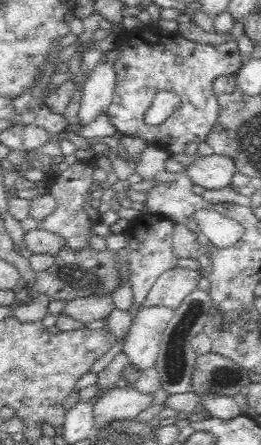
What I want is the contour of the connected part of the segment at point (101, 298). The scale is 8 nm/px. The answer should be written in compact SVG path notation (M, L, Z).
M112 293L97 294L68 301L62 314L69 314L79 322L90 323L107 318L115 309Z

